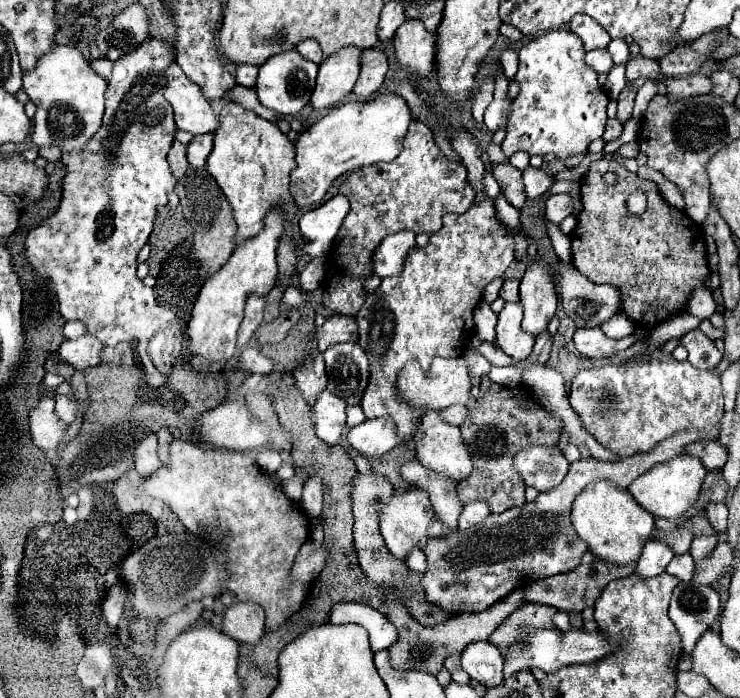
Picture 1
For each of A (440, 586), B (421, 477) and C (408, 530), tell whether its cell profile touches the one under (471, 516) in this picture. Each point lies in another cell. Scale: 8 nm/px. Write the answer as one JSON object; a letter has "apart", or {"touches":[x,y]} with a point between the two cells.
{"A":{"touches":[475,526]},"B":{"touches":[458,517]},"C":"apart"}

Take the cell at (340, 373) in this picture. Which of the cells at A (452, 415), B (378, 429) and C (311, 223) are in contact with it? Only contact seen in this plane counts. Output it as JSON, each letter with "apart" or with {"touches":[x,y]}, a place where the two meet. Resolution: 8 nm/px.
{"A":"apart","B":"apart","C":"apart"}

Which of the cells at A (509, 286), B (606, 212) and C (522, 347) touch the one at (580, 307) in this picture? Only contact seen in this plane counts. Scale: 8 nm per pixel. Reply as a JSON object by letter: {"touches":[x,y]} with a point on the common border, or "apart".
{"A":"apart","B":{"touches":[600,283]},"C":"apart"}

